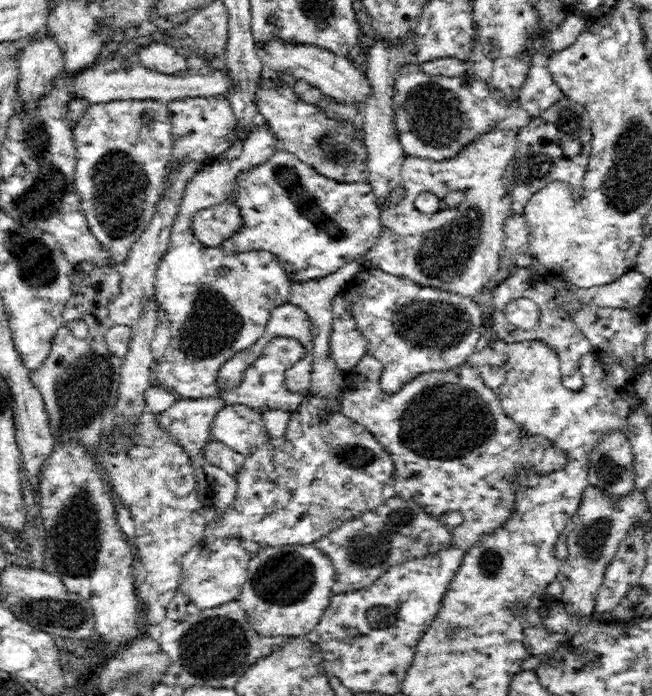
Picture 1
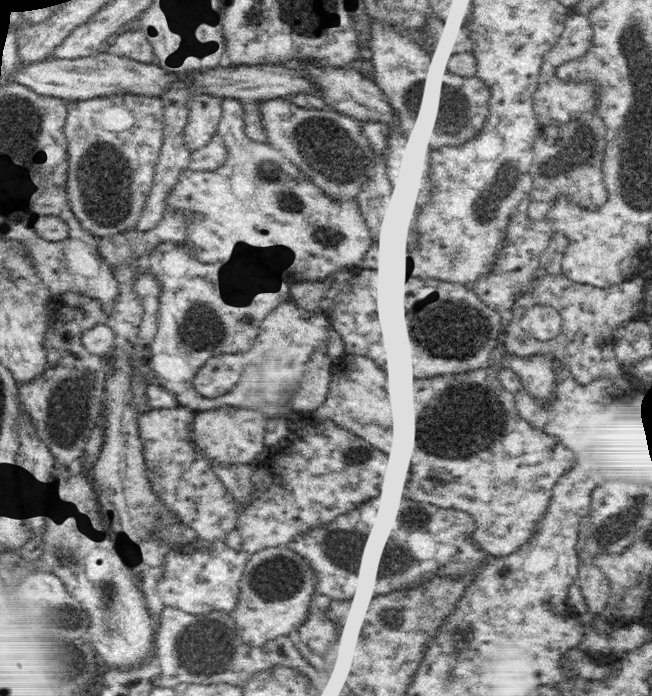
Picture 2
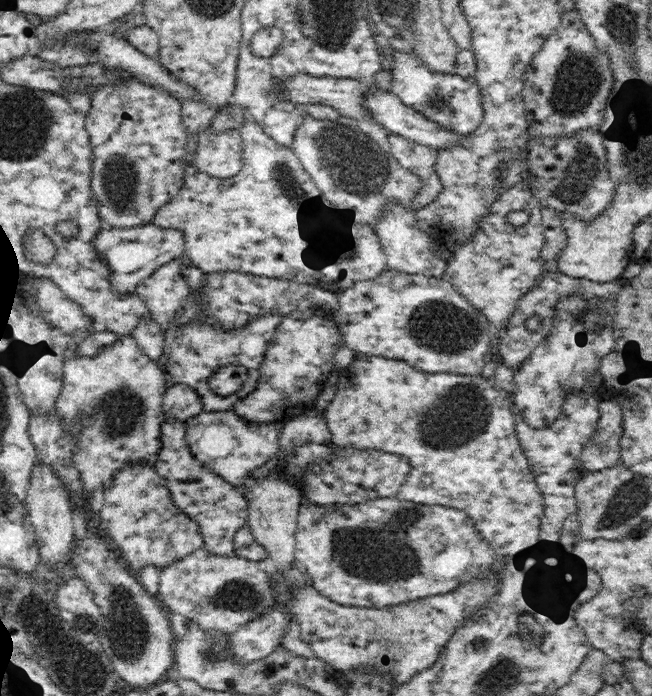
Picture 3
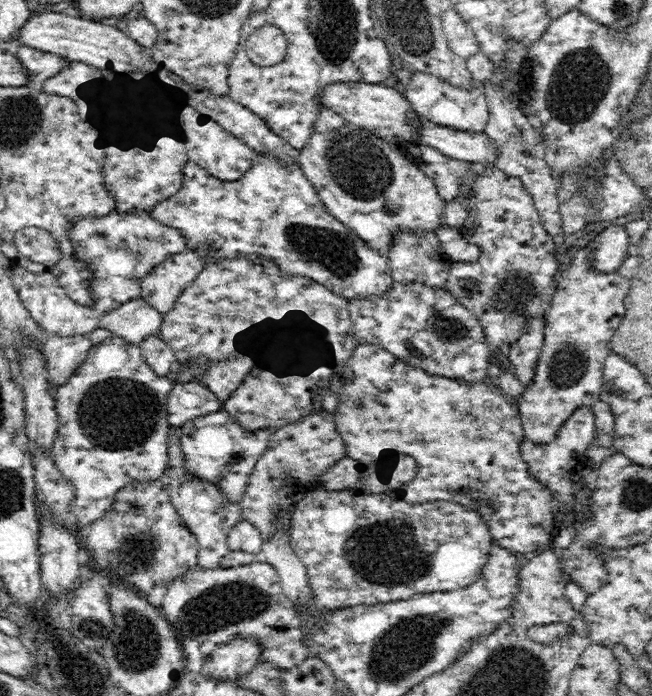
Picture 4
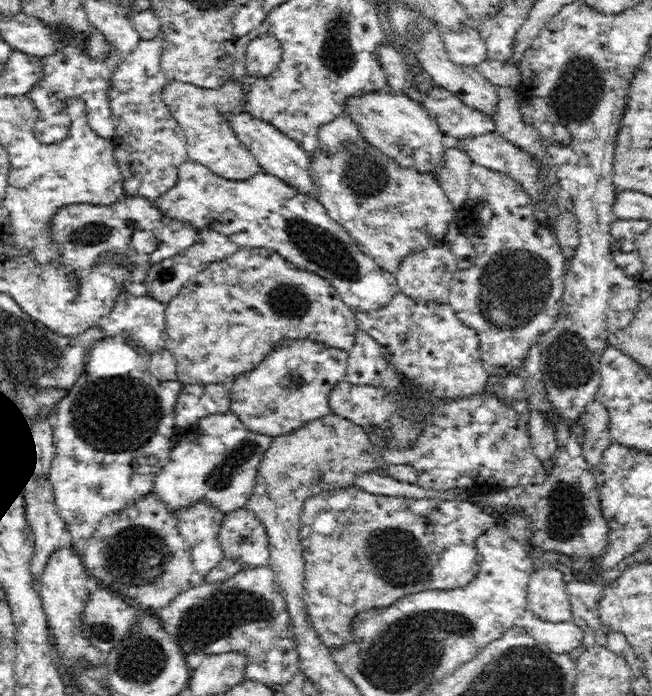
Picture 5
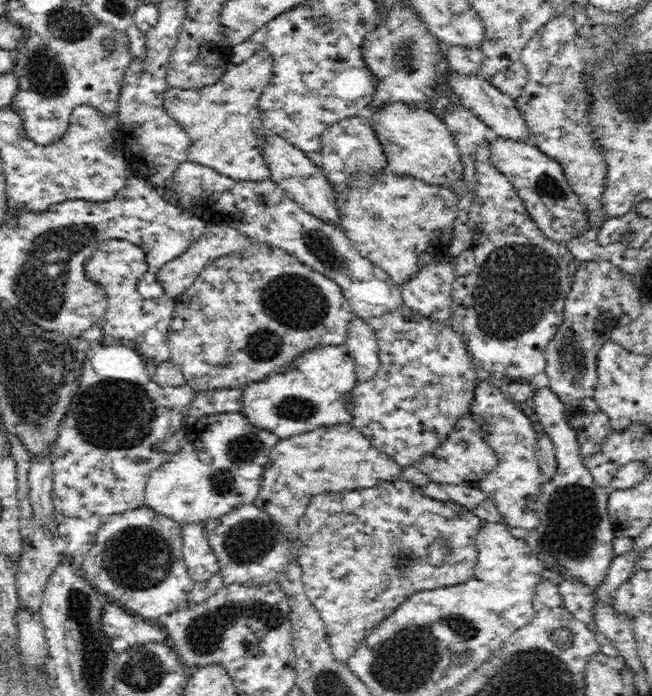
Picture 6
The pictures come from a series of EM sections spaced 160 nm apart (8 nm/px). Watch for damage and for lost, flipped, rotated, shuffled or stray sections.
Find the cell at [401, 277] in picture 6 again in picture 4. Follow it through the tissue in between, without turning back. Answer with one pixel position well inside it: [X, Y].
[374, 191]

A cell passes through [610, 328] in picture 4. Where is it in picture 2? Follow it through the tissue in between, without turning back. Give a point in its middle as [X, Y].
[536, 374]

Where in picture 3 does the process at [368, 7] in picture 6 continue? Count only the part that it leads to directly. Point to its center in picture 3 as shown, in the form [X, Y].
[317, 5]

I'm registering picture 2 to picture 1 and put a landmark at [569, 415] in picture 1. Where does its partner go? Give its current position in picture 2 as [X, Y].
[581, 417]

